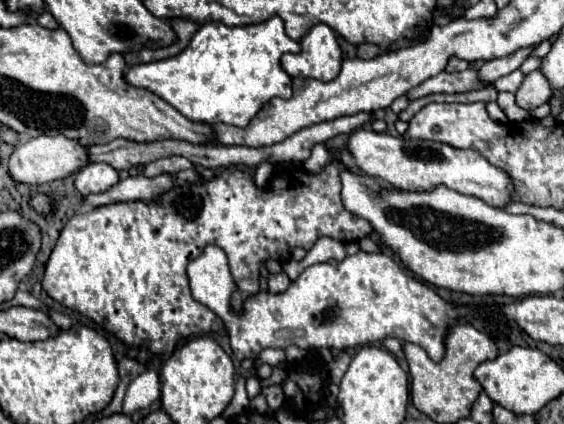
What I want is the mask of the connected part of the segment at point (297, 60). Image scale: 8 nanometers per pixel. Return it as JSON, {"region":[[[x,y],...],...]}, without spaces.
{"region":[[[315,24],[301,40],[299,54],[285,54],[281,66],[289,76],[305,76],[329,82],[339,74],[343,56],[337,34],[327,24]]]}

